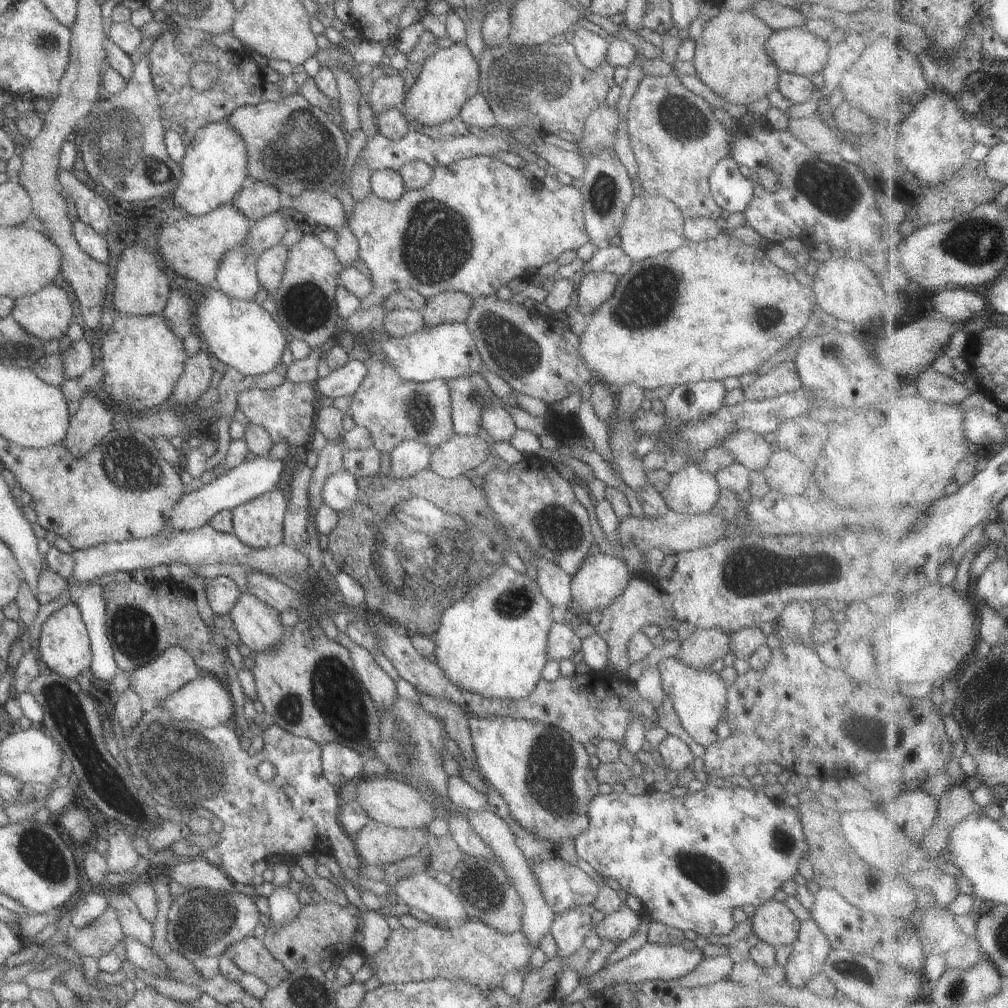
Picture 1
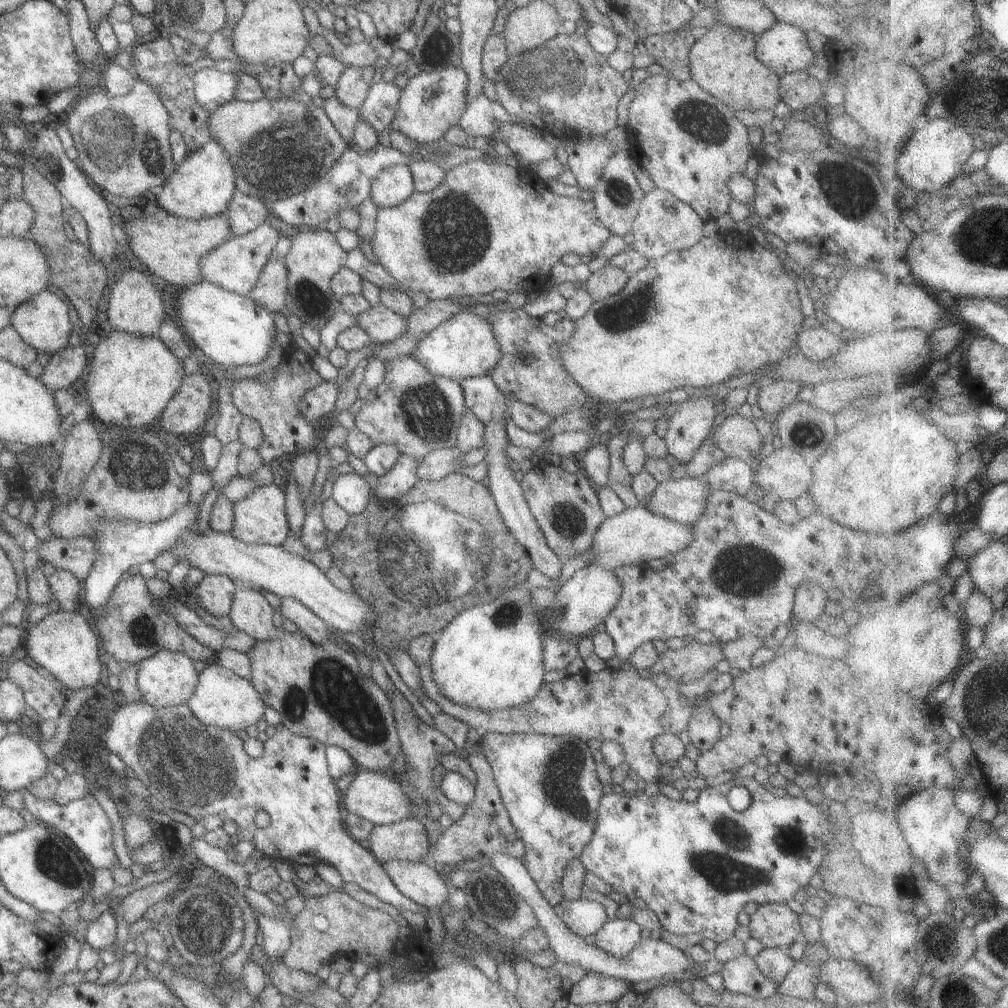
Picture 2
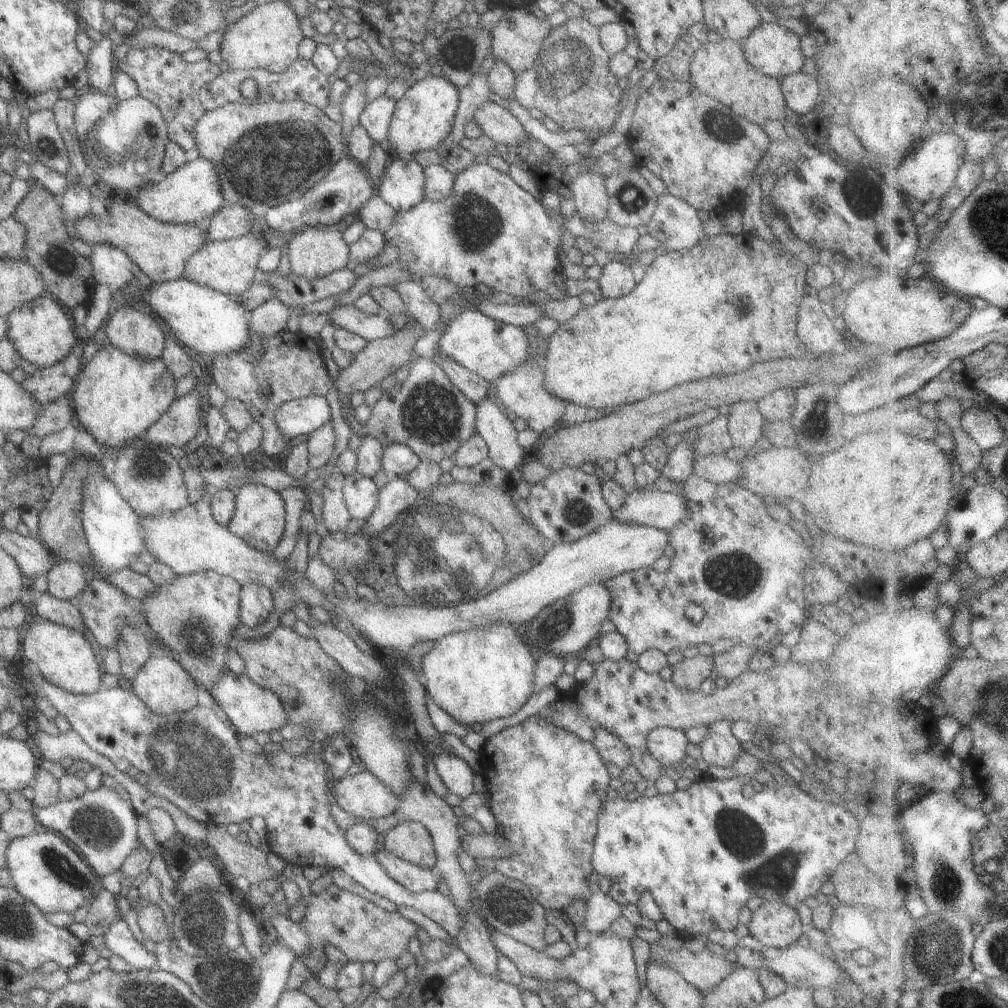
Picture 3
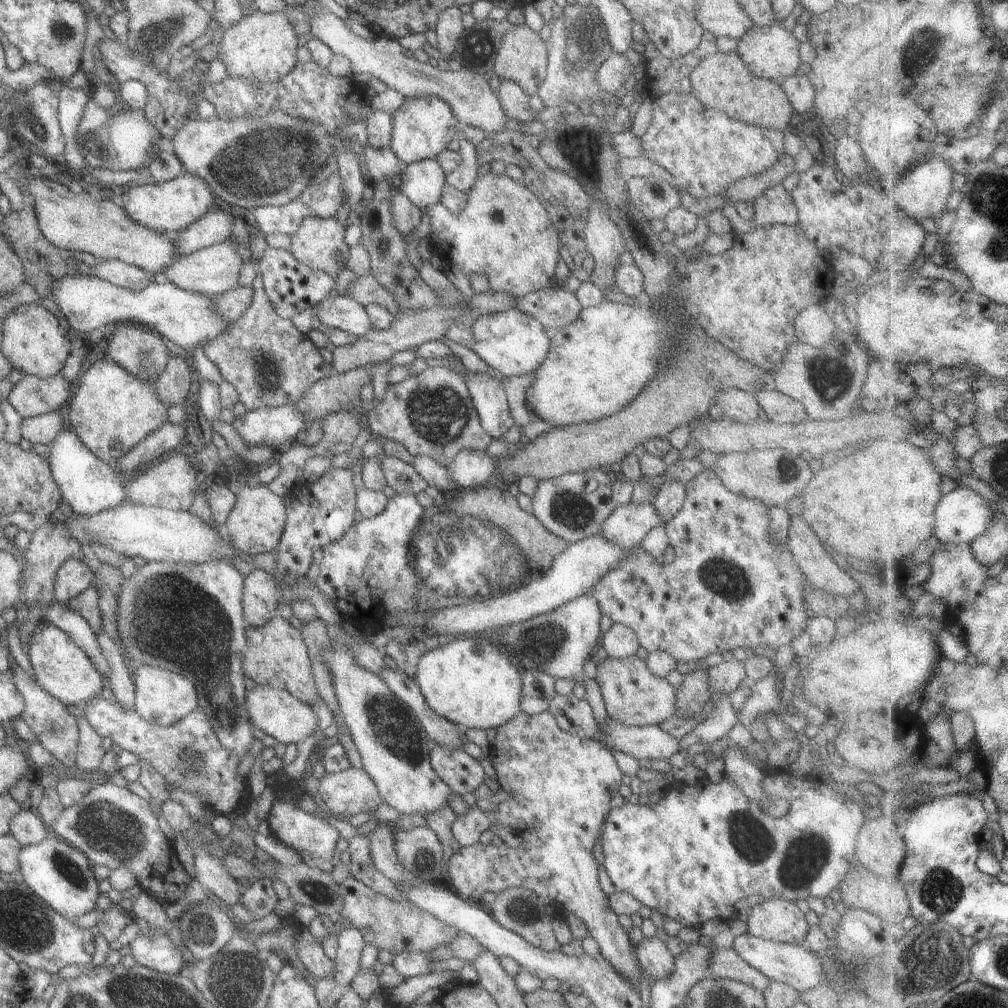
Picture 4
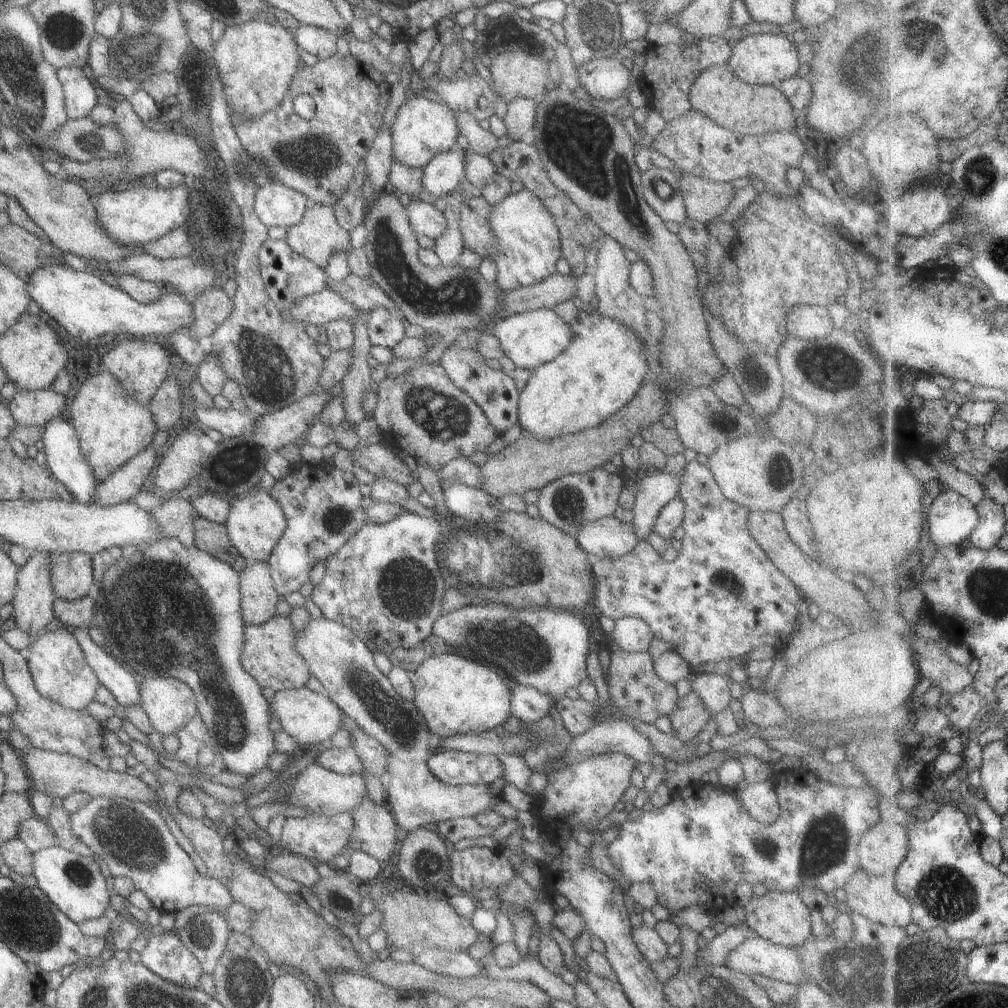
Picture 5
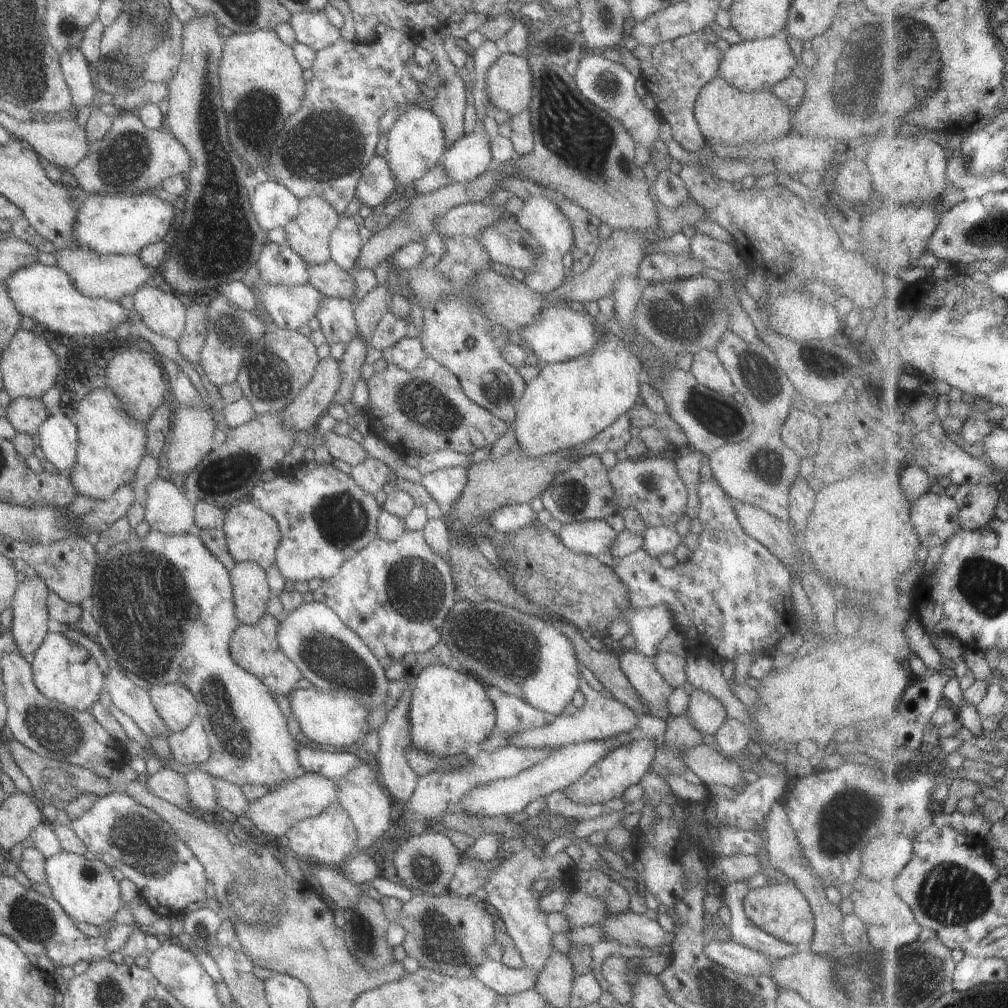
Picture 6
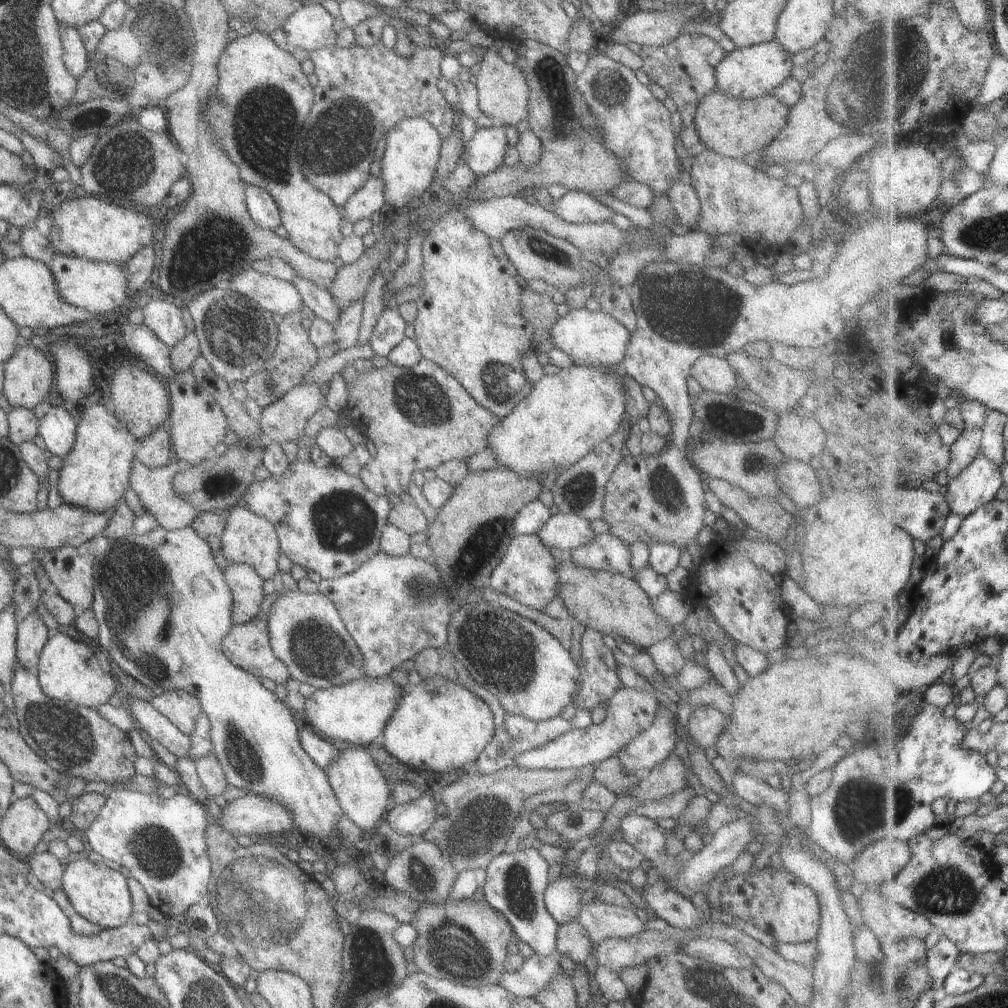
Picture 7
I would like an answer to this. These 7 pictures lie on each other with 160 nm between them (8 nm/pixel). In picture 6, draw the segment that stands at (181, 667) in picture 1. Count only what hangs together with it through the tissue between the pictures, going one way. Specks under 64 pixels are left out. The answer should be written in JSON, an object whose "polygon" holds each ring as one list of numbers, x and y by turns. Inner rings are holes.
{"polygon":[[153,684,145,689,155,714,170,733,186,728,198,714,195,698,179,684]]}

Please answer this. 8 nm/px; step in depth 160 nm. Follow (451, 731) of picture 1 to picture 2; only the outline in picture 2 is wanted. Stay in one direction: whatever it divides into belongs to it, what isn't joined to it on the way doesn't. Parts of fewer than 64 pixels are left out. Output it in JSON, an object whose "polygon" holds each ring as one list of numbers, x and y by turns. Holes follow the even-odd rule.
{"polygon":[[467,727,468,731,463,747,465,746,468,754,465,760,469,763,476,776,474,795,465,805,462,815,456,821,453,821,452,825,447,829,442,829,439,838,434,842,434,846,429,845,428,853,421,860,421,862,427,863,429,866,453,865,462,860,481,861,482,857,490,857,497,852,508,857,520,859,524,853,522,840,519,840,516,835,505,807,500,801,500,794,498,793,491,767,482,755,478,741,481,737,481,730]]}

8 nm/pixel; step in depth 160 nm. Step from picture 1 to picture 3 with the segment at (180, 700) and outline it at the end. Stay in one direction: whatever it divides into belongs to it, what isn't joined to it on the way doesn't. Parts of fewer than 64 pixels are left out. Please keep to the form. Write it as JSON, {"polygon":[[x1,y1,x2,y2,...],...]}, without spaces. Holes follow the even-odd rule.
{"polygon":[[229,670,221,672,215,682,209,686,207,693,212,698,214,709,220,710,228,718,239,737,248,737,255,732,268,733,278,731,287,723,285,710,275,692,257,686,244,674,233,674]]}

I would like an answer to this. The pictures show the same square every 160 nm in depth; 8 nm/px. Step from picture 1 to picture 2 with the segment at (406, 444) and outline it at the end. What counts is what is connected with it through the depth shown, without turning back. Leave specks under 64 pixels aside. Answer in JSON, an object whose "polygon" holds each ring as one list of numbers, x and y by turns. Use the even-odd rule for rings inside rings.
{"polygon":[[400,454,396,463,378,477,375,487,372,488,375,499,383,502,396,501,417,482,416,462,409,455]]}

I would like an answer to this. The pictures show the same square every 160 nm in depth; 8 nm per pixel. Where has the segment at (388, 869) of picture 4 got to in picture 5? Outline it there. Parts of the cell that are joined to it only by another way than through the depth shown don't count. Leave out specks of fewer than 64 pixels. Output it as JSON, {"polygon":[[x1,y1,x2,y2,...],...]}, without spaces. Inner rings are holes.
{"polygon":[[365,797,350,814,354,829,350,835,351,844,348,841,342,852,327,865,332,870,345,871,347,858,353,849,375,858,377,862,387,863,389,858,394,858,398,844,395,837,397,826,389,810]]}

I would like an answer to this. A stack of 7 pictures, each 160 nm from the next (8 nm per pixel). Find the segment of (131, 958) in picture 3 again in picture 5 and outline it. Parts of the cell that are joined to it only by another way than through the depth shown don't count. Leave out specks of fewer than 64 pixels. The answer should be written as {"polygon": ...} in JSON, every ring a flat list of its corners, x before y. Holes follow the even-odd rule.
{"polygon":[[154,930,138,954,138,963,155,976,189,988,198,986,197,980,202,972,199,962,174,931]]}

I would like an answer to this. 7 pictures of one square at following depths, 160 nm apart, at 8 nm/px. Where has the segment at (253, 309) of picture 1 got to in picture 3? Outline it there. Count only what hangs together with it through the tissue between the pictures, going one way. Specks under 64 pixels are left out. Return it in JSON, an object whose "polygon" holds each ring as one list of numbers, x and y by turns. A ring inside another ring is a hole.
{"polygon":[[177,279,167,282,152,284,141,300,148,308,163,320,171,330,171,334,183,346,188,346,212,357,227,356,243,350,249,344,249,336,252,335,248,326,248,320,243,315,246,310,236,296,225,295,215,290,195,284,186,279]]}

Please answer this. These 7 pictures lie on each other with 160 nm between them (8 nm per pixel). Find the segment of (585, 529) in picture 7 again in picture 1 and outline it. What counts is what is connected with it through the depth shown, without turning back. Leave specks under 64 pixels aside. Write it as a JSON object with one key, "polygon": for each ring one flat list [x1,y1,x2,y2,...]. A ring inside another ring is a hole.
{"polygon":[[688,464,670,474,661,496,669,510,700,515,711,510,719,491,711,473,703,472,696,464]]}

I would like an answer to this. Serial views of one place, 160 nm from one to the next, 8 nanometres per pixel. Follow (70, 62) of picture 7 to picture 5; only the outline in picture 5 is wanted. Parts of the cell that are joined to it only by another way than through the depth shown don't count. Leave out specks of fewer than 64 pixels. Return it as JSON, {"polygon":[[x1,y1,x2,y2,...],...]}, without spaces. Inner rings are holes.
{"polygon":[[73,66,57,69,55,78,61,86,66,120,88,116,96,105,99,90,86,68]]}

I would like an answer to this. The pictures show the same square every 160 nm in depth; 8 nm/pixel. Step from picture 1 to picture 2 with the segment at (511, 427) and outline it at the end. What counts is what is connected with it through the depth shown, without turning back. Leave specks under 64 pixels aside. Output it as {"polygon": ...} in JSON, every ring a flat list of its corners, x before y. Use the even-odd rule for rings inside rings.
{"polygon":[[490,376,467,377,458,381,462,388,464,408,483,424,496,422,505,426,508,411,506,398,497,390]]}

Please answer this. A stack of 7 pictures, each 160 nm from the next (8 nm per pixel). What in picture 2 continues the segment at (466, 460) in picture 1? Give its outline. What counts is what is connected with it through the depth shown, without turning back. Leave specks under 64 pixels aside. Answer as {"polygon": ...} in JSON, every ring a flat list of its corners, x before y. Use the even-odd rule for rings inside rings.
{"polygon":[[456,447,435,449,416,462,416,477,436,481,449,473,460,472,460,457,463,454]]}

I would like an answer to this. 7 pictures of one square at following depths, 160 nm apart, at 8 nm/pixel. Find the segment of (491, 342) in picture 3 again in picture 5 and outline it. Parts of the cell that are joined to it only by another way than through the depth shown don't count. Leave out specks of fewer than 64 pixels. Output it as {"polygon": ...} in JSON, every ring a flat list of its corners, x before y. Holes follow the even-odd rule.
{"polygon":[[551,309,527,310,511,314,498,319,488,327,487,333,497,340,503,356,509,358,515,368,523,368,528,371,555,358,571,342,569,326]]}

